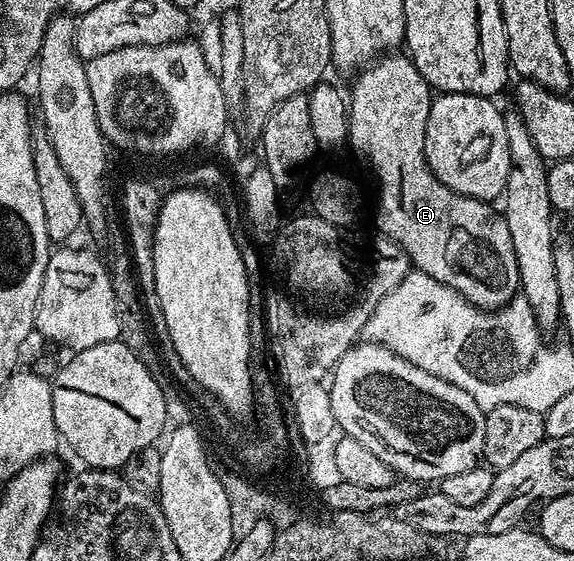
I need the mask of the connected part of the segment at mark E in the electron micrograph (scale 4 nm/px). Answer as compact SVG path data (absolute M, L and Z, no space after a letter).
M383 54L373 64L367 64L365 68L361 69L353 77L353 80L355 79L354 89L349 89L348 92L348 103L350 105L348 144L349 147L354 147L354 152L358 155L359 162L370 171L370 176L374 179L374 216L378 219L378 224L376 224L377 231L381 232L387 241L399 244L408 254L411 265L417 271L436 278L436 282L440 282L444 286L452 286L452 290L456 290L465 300L472 302L477 308L485 308L487 310L500 309L510 303L520 292L518 259L516 258L516 250L512 250L512 234L508 234L506 217L499 209L498 212L494 209L495 205L493 203L477 200L476 198L468 198L464 194L456 194L456 190L444 186L444 182L440 182L432 174L424 154L424 130L428 126L428 110L432 99L432 89L428 81L420 74L420 70L416 70L416 66L410 60L409 55L398 55Z

